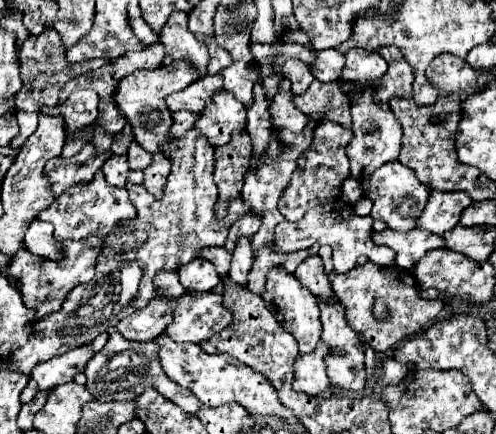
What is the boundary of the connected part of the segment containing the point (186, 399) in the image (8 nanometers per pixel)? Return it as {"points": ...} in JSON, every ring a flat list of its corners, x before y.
{"points":[[112,334,110,340,106,342,106,346,102,348,102,352,98,352,88,364,86,364,86,370,84,370,88,382,86,382,86,388,90,390,90,394,100,400,100,402,112,402,112,400,134,400,138,398,146,388,156,388,162,396,166,396,168,400,172,400,174,404,178,404,182,410,194,414,200,406,198,398,174,384,160,368,160,360,158,360,158,344,156,340,152,342,128,342,128,340,122,340,122,336,118,334]]}

